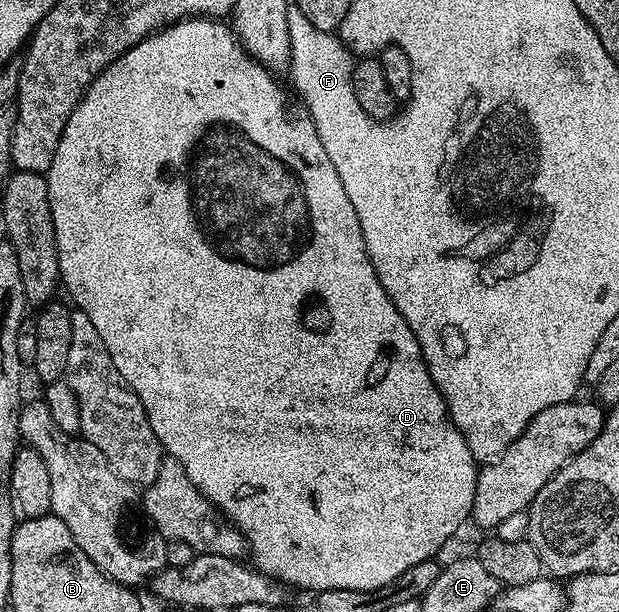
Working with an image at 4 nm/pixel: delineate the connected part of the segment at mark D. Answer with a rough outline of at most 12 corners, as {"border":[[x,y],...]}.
{"border":[[224,21],[90,84],[61,282],[286,587],[470,521],[309,110]]}

